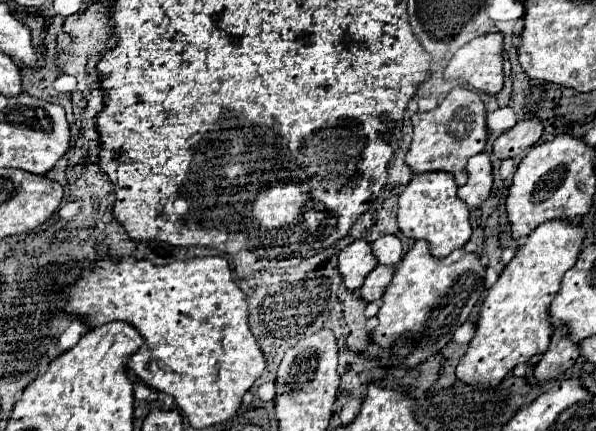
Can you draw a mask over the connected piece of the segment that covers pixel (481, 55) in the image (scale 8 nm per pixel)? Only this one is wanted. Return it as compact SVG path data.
M501 33L475 37L451 57L451 61L445 67L445 79L459 81L487 95L497 95L503 87L501 49Z

